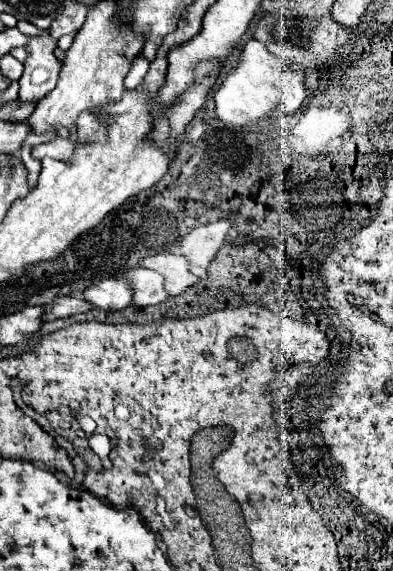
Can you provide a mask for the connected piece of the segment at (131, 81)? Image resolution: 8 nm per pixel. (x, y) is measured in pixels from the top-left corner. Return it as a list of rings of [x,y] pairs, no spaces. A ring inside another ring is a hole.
[[[143,54],[135,56],[135,60],[133,60],[133,64],[131,64],[131,70],[129,70],[127,78],[125,78],[125,88],[129,88],[129,90],[131,90],[131,88],[139,88],[139,84],[143,82],[147,70],[149,70],[147,58],[145,58]]]

